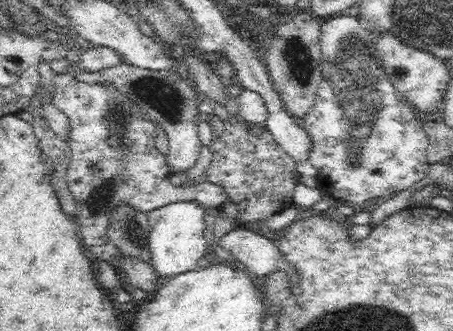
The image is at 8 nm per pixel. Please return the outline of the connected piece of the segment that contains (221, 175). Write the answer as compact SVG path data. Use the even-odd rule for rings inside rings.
M211 113L208 114L206 122L210 125L212 131L212 141L209 147L212 150L213 158L205 174L209 182L222 186L227 193L229 201L238 206L238 222L265 221L276 212L288 208L293 202L295 186L299 183L297 162L285 152L281 145L275 142L267 127L260 126L261 132L252 134L238 113L231 115L227 120L223 120Z

